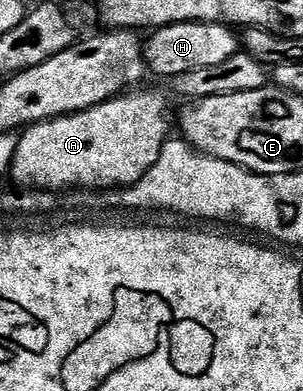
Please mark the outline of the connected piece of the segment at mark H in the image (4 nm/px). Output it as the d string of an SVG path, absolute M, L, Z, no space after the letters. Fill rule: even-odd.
M181 22L160 26L144 42L147 71L166 80L173 80L184 72L196 72L196 68L212 68L239 50L239 35L220 22Z

